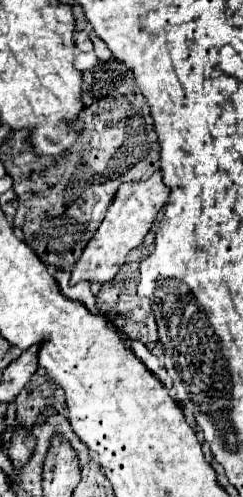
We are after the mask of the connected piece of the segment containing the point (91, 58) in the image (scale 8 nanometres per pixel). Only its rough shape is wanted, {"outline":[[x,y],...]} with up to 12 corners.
{"outline":[[93,51],[75,57],[75,69],[87,71],[95,61]]}

